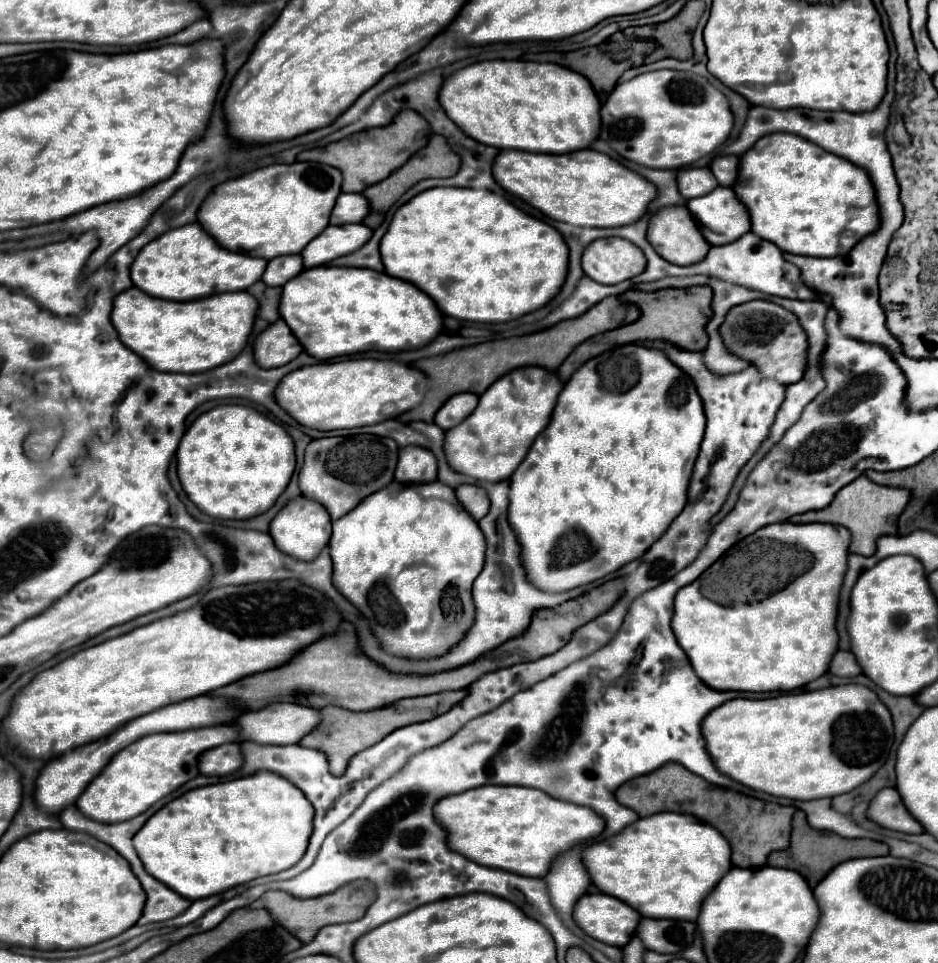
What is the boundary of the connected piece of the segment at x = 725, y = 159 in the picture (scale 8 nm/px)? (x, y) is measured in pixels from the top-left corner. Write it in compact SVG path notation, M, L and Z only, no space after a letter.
M721 155L709 163L711 173L723 187L731 187L735 183L737 167L739 167L739 157L735 157L735 155Z

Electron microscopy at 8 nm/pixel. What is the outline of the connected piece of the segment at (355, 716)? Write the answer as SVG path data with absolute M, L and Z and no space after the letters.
M467 689L445 691L445 693L437 693L437 695L427 695L427 697L401 699L393 705L373 709L373 711L361 711L361 713L353 713L349 709L325 707L321 725L315 731L311 731L309 735L305 735L301 739L301 745L323 751L329 759L329 771L339 777L339 775L345 773L345 769L347 769L353 755L361 753L363 749L373 747L377 741L381 741L383 737L387 737L395 729L401 729L401 727L413 725L413 723L421 723L421 721L427 721L427 719L433 719L433 717L439 717L439 715L447 713L453 705L457 705L465 697L467 697Z

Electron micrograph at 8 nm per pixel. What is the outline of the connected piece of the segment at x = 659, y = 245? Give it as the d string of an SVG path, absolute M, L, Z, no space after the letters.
M671 205L671 207L663 207L659 209L651 219L649 219L649 243L653 245L653 249L657 249L657 253L667 259L669 263L675 265L693 265L697 261L701 261L707 251L711 249L711 245L705 241L705 237L701 237L701 231L697 229L695 219L691 217L689 209L685 205Z

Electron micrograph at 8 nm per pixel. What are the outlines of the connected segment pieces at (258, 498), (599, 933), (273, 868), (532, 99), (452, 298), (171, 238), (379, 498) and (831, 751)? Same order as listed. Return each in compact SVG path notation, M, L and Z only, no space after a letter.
M217 405L199 415L177 449L177 473L189 499L215 519L249 519L267 511L295 471L291 435L253 407Z
M587 893L577 901L573 919L589 937L623 947L633 937L641 915L611 895Z
M261 771L251 777L223 781L207 787L187 791L159 809L133 837L135 849L141 855L145 869L165 881L169 889L189 897L191 901L223 893L231 887L243 885L263 875L273 875L297 863L307 849L313 829L313 805L307 797L283 777Z
M479 61L451 73L439 91L439 103L447 117L469 137L497 149L521 149L535 153L573 153L591 145L597 139L601 117L599 99L591 83L561 65L535 61Z
M427 189L395 211L381 239L381 259L389 275L417 285L437 303L441 313L461 321L481 323L511 321L547 305L565 281L567 255L567 245L557 229L529 217L503 195L485 189Z
M189 223L185 227L171 229L169 233L157 237L157 241L145 245L145 249L141 249L141 253L131 265L131 281L135 287L139 287L151 297L191 301L215 293L245 291L261 279L265 265L267 261L261 261L257 257L229 253L227 249L221 249L221 245L217 245L213 237L209 237L201 229L201 225Z
M391 481L385 489L379 489L377 493L371 493L369 497L365 497L365 501L357 505L357 509L351 509L345 517L333 521L333 535L329 541L329 549L331 549L331 559L333 559L333 585L371 621L371 627L387 653L397 655L397 657L409 657L409 659L437 657L437 655L443 655L453 645L457 645L467 633L467 629L473 625L475 607L471 599L471 585L475 577L481 573L483 563L485 563L485 537L477 521L473 521L473 517L469 517L469 513L461 509L461 503L455 499L455 489L451 489L449 485L441 481L417 483L417 485L403 485L403 483Z
M839 685L771 699L731 699L701 721L705 749L719 773L755 791L793 801L835 797L865 783L887 761L893 745L893 721L879 697L863 685Z

